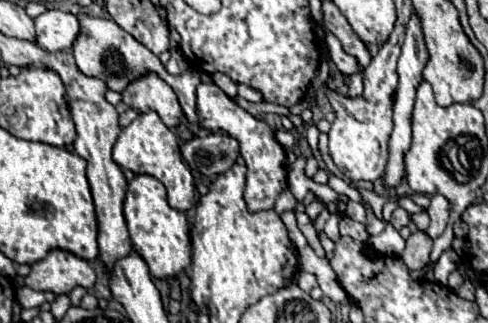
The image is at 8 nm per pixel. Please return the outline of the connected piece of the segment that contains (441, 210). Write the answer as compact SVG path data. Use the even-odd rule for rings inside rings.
M433 195L427 213L431 217L431 225L425 233L431 239L437 239L443 233L447 221L449 221L449 203L447 203L447 199L443 199L443 195Z

